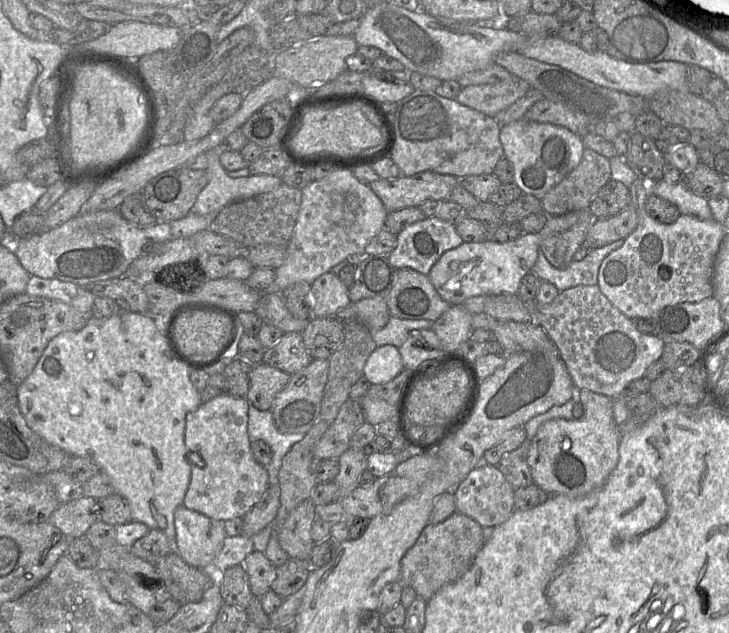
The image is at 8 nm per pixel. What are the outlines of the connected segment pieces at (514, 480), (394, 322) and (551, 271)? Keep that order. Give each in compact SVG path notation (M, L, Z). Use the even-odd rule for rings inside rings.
M526 439L517 449L504 454L497 466L514 491L534 484L527 463L530 444L531 439Z
M390 316L384 328L371 331L371 334L377 347L393 345L399 348L409 338L412 330L430 330L433 323L429 320L400 319Z
M616 240L608 245L590 250L580 261L572 262L564 269L552 266L543 252L538 251L537 260L531 273L541 281L552 283L560 292L575 286L597 285L598 272L604 258L622 246L624 240Z

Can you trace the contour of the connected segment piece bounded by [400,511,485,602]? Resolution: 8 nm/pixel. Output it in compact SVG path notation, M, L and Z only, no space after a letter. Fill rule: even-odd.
M457 511L441 523L429 523L403 556L400 581L403 586L412 587L417 596L427 602L444 585L457 581L470 569L484 543L482 527L474 519Z

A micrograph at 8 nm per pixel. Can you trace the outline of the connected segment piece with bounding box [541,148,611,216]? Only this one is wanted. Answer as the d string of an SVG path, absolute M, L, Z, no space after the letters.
M584 148L579 164L541 199L547 216L588 209L592 199L611 179L609 160Z

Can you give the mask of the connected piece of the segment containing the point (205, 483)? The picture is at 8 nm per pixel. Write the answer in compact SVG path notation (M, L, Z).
M227 392L202 403L187 414L185 445L191 463L191 479L183 502L186 508L218 521L243 518L268 489L271 476L267 469L255 460L251 451L248 434L249 405L246 397L236 397Z

